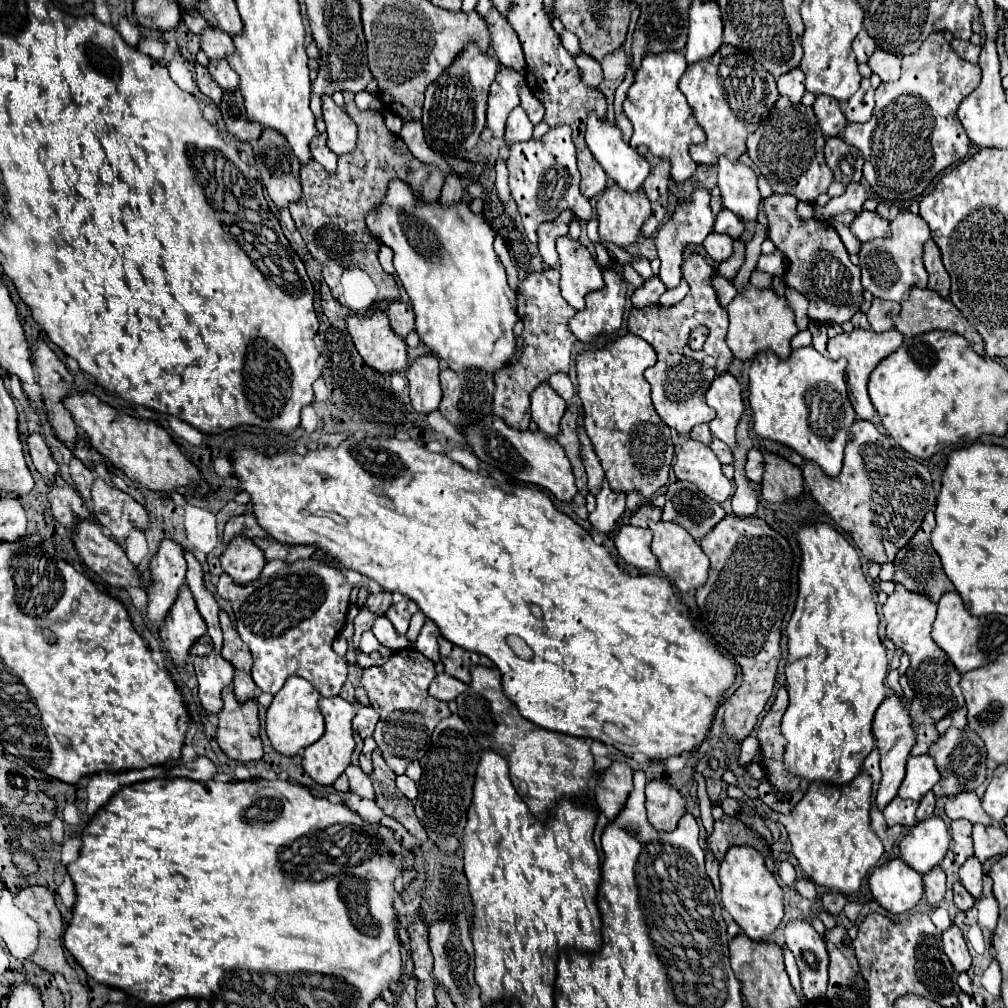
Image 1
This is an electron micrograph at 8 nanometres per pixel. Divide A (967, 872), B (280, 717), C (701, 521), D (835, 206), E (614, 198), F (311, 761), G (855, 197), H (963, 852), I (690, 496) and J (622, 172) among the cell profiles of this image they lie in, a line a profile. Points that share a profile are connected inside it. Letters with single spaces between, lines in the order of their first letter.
A
B
C I
D G
E
F
H
J

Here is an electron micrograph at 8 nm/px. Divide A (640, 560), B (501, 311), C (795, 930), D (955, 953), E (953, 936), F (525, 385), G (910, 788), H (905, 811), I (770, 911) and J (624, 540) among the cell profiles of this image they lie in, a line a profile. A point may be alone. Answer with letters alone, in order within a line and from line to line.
A J
B
C
D E
F
G
H
I

